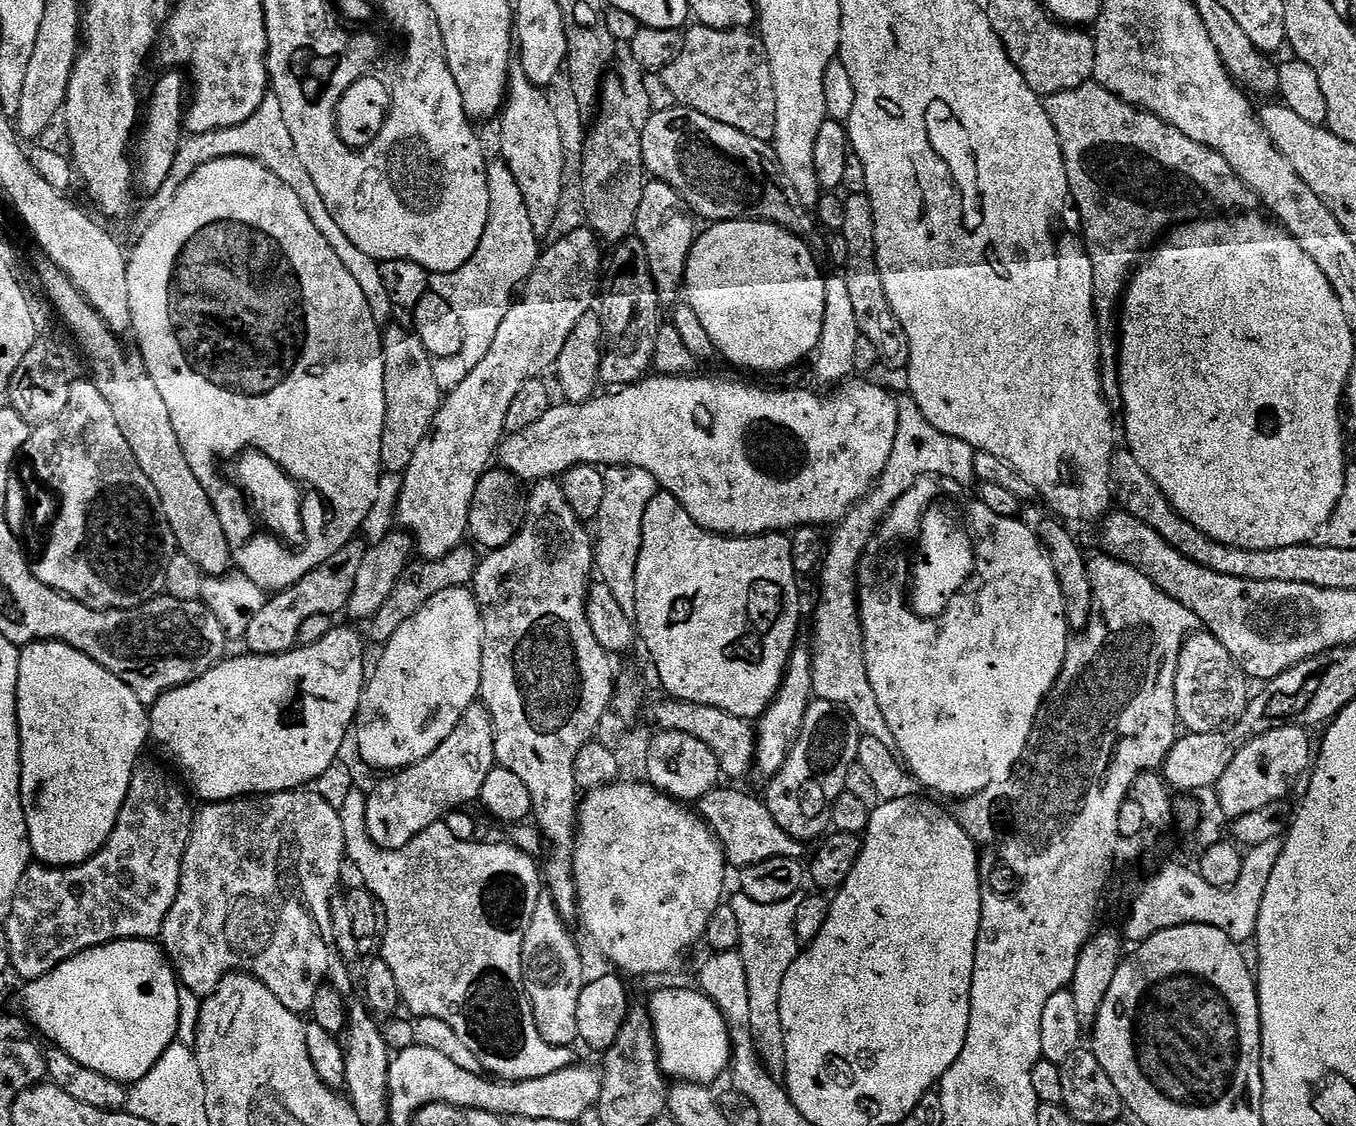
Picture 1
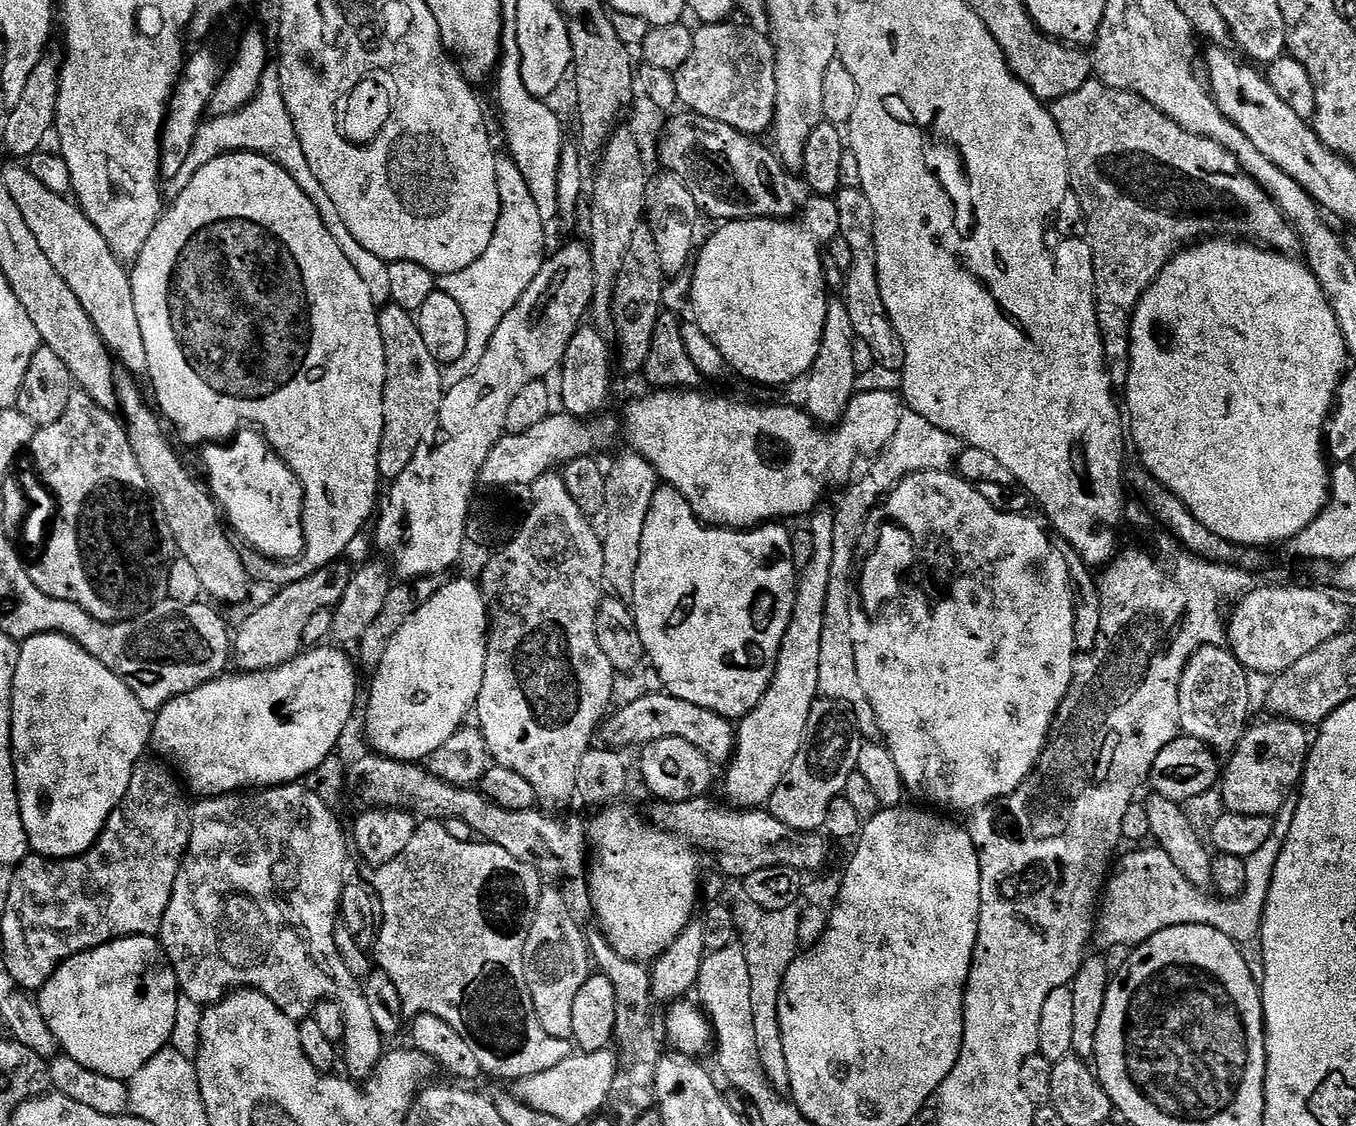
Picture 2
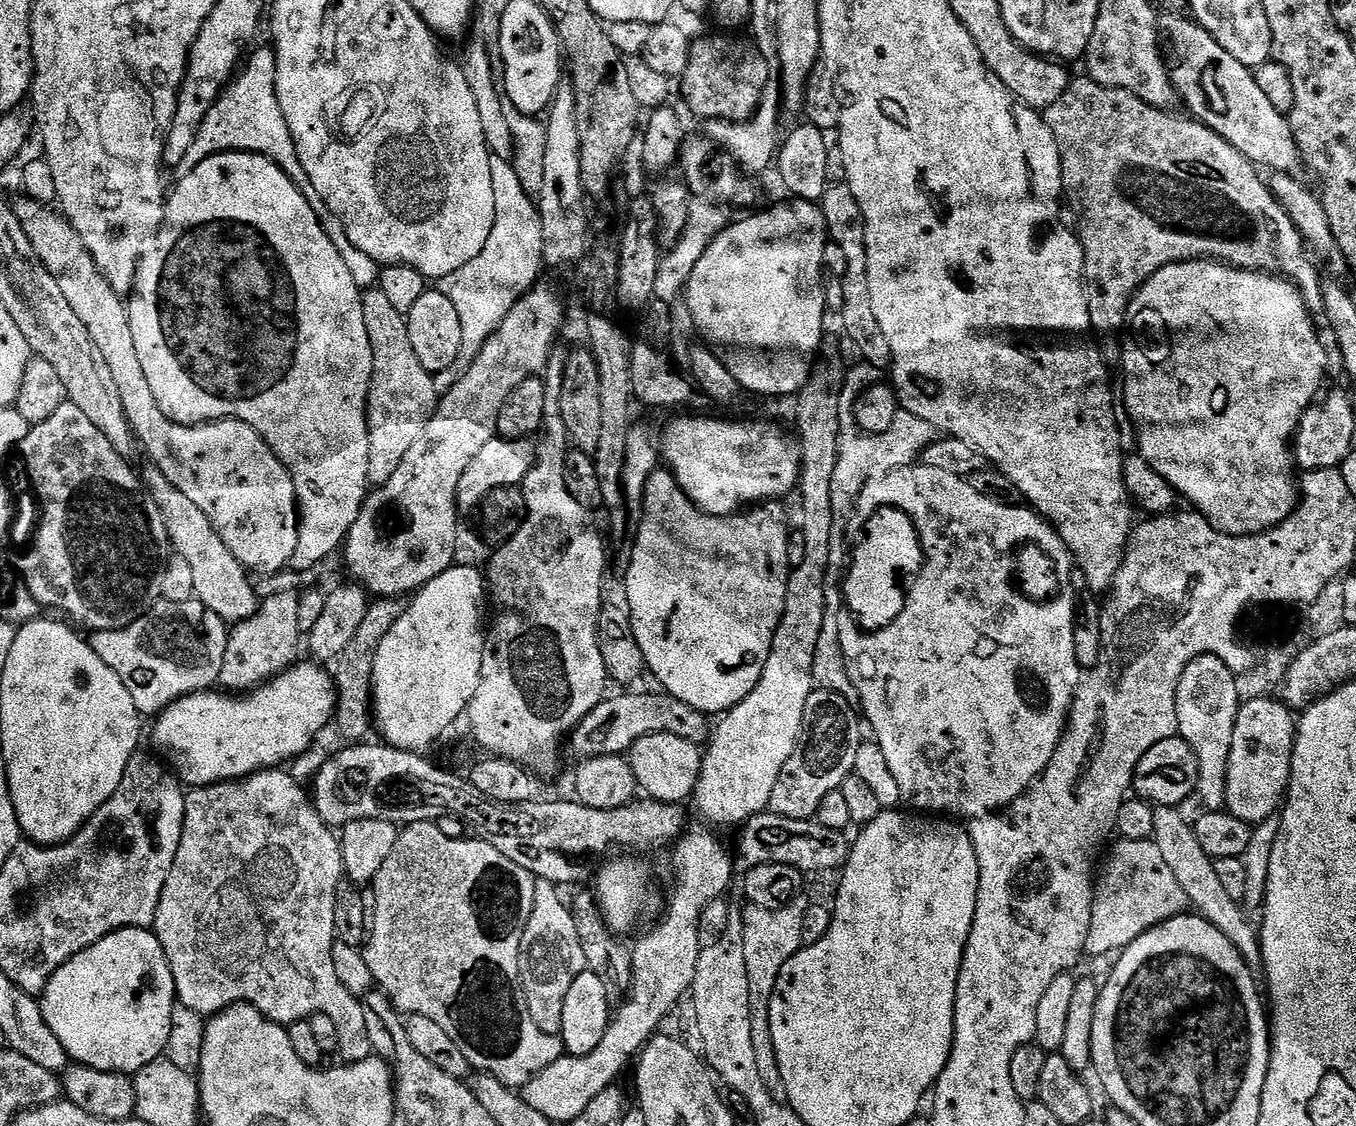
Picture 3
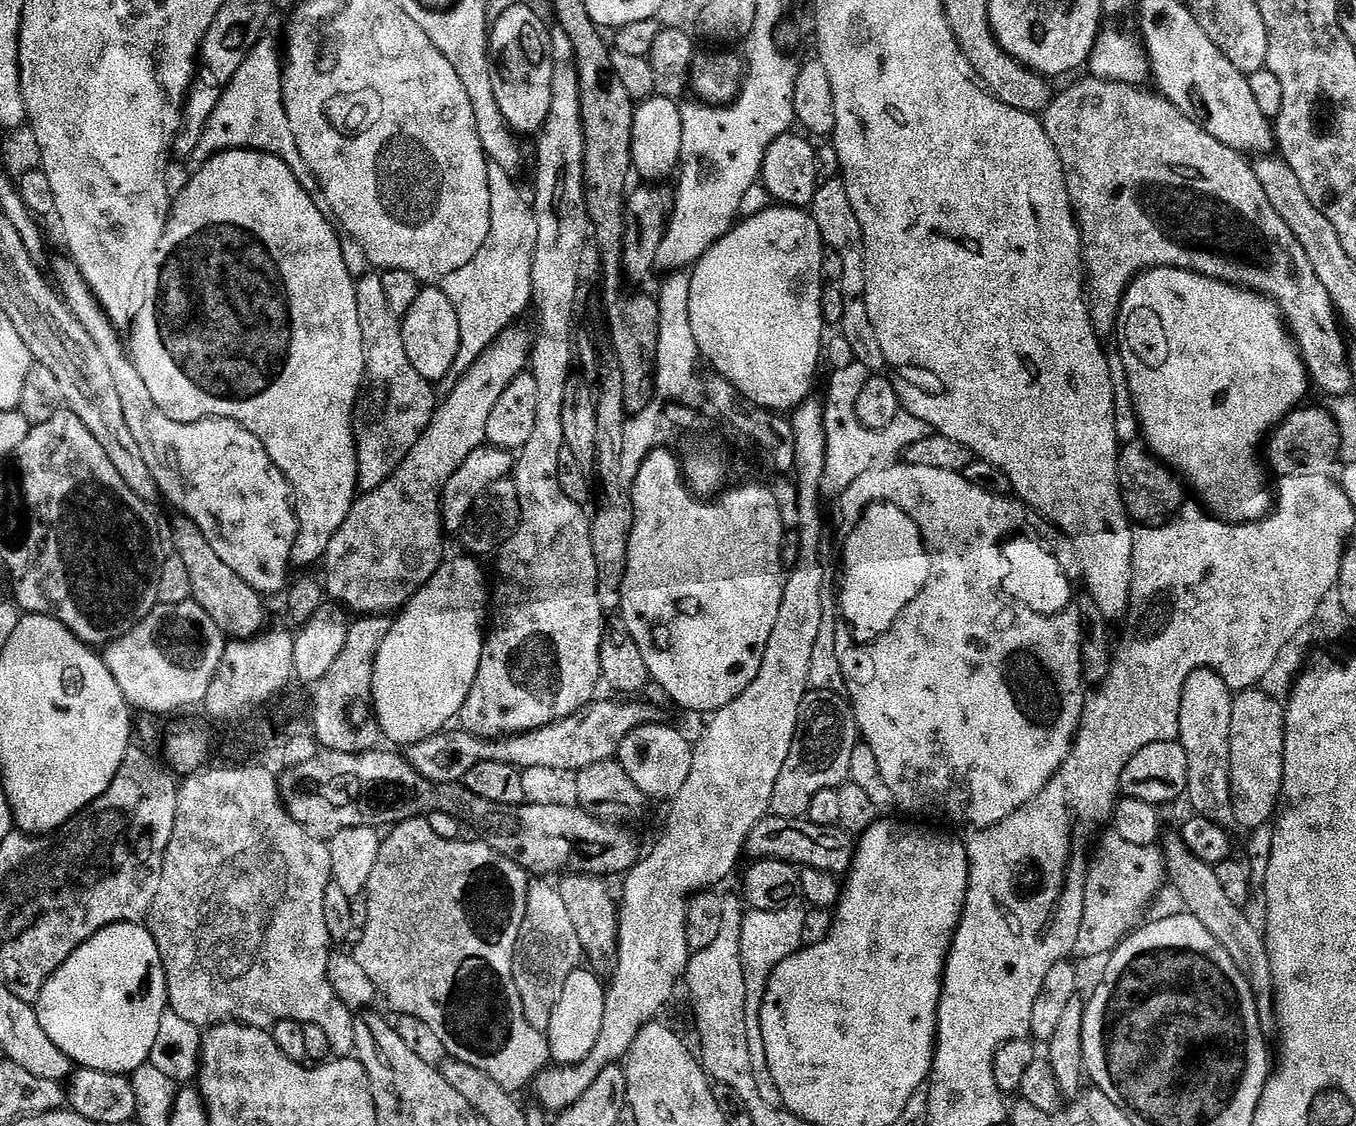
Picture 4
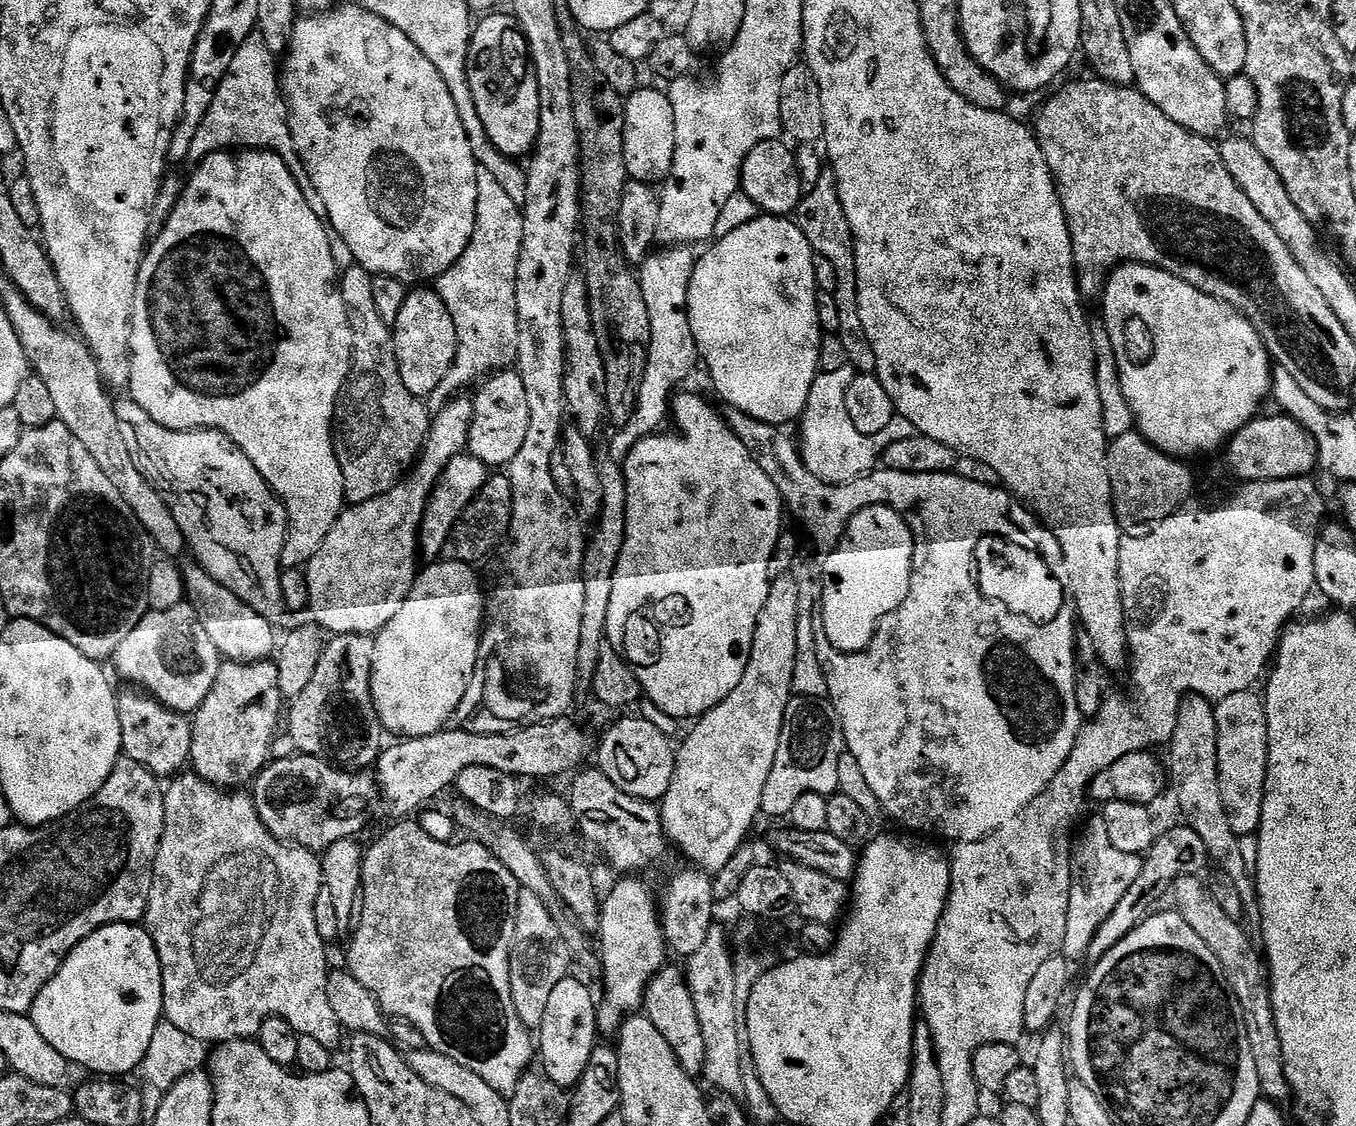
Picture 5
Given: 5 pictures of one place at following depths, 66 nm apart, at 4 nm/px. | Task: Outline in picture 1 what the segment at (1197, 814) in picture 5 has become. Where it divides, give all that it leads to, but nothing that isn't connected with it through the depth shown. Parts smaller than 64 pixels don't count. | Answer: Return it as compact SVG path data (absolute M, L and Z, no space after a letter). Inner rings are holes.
M1207 630L1197 631L1184 641L1178 666L1176 667L1176 715L1179 723L1184 724L1189 733L1195 732L1218 732L1221 729L1228 728L1229 725L1236 723L1236 720L1242 718L1243 712L1247 709L1250 701L1248 694L1249 677L1244 675L1244 671L1234 662L1234 658L1218 642L1218 638L1213 636Z

